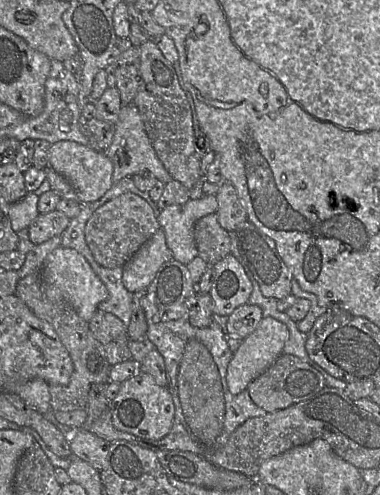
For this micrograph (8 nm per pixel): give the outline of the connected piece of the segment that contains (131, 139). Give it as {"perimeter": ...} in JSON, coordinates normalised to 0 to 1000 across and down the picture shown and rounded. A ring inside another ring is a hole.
{"perimeter":[[[353,208],[321,212],[311,242],[303,248],[303,267],[289,295],[271,305],[297,329],[295,366],[311,368],[326,358],[347,358],[368,347],[395,347],[413,364],[437,372],[455,364],[416,319],[379,259],[379,248]]]}

